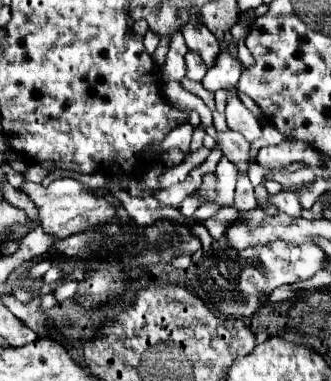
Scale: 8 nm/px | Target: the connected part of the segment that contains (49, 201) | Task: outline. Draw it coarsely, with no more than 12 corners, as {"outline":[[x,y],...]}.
{"outline":[[75,178],[21,190],[55,238],[113,222],[113,204]]}

